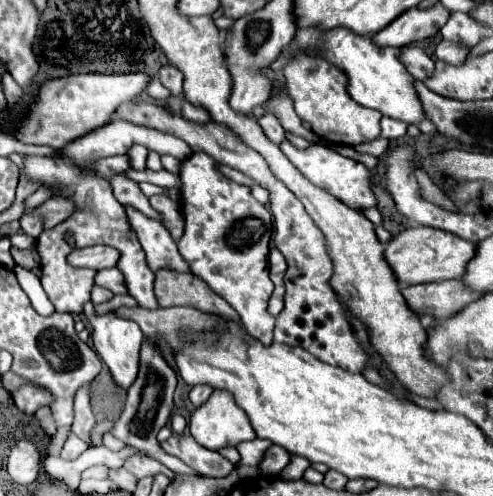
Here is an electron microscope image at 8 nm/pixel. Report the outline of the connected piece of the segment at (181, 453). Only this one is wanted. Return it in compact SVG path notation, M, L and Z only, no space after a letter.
M187 432L185 434L173 434L169 440L161 442L163 450L177 456L179 460L183 460L189 468L193 468L195 472L199 472L201 476L207 478L225 477L225 469L232 468L232 463L223 458L219 452L207 450L203 446L199 446Z

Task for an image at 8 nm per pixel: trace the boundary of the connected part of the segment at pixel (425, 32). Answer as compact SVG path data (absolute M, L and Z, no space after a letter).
M441 2L427 10L411 8L403 12L399 20L393 20L389 26L377 32L373 36L373 42L379 48L387 48L387 46L401 48L437 34L447 20L449 20L449 12L441 6Z

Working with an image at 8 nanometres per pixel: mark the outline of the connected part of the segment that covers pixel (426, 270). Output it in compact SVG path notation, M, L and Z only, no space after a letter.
M415 226L415 228L403 230L399 236L389 240L385 244L385 254L387 254L387 264L391 266L391 270L395 270L395 278L403 286L409 286L409 284L425 284L425 282L461 278L467 262L475 254L475 244L455 234L447 234L443 230Z

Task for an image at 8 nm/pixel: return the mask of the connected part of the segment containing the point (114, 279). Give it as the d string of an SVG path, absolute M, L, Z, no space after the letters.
M117 268L99 270L97 276L95 276L95 284L111 290L113 294L127 294L127 288L125 288L125 282L123 282L123 274Z

